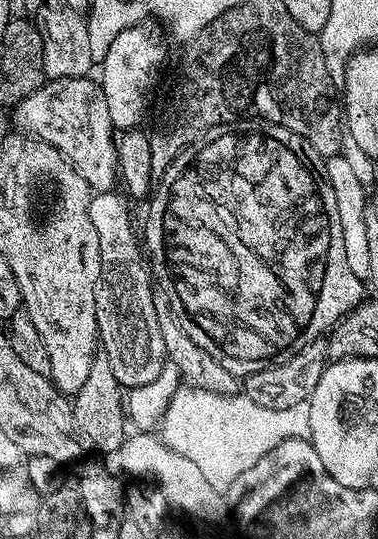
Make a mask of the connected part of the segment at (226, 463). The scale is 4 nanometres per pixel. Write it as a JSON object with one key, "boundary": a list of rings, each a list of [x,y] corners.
{"boundary":[[[188,383],[182,384],[180,389],[175,391],[174,397],[170,400],[166,409],[166,415],[161,421],[159,436],[167,447],[179,451],[179,455],[184,455],[186,459],[191,459],[199,471],[203,471],[207,483],[215,487],[222,495],[228,494],[231,483],[247,471],[247,467],[259,463],[271,447],[279,447],[287,439],[296,437],[308,438],[311,431],[311,411],[309,402],[295,403],[295,407],[283,407],[282,409],[272,409],[271,407],[259,407],[259,403],[251,403],[244,395],[234,395],[232,393],[216,393],[215,391],[205,391]]]}

